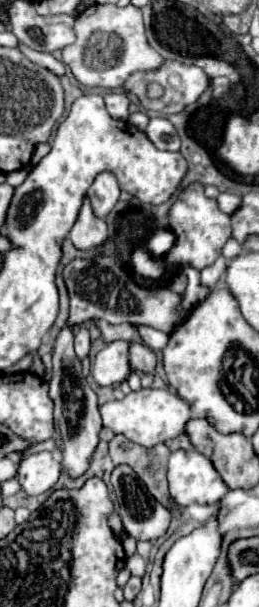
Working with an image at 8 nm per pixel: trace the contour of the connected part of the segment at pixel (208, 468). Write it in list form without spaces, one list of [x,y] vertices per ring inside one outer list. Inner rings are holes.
[[[179,449],[171,453],[167,479],[171,497],[183,507],[193,503],[219,505],[229,491],[219,473],[215,473],[211,461],[207,461],[207,457],[195,449]]]

